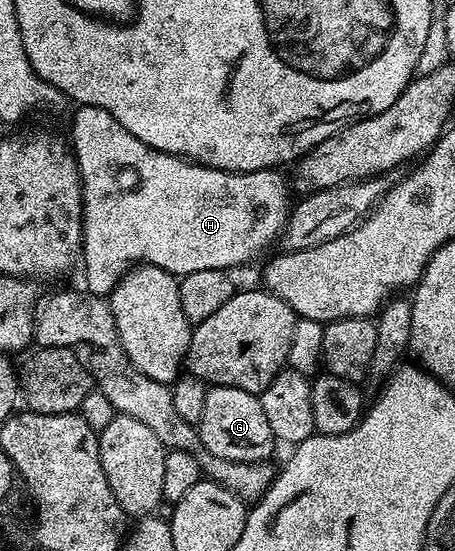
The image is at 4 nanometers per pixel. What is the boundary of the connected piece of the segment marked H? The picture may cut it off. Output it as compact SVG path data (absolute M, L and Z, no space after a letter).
M95 105L86 107L78 106L73 115L73 124L69 127L68 138L71 140L71 150L74 159L77 160L77 168L81 174L81 204L83 205L83 217L81 218L81 253L80 260L85 263L84 290L92 295L108 297L115 289L115 285L125 276L126 271L134 265L150 263L159 269L175 276L195 273L199 269L219 269L229 271L233 267L241 267L252 259L257 259L269 246L276 244L281 238L281 232L285 229L285 222L289 219L291 210L291 187L281 176L282 172L277 169L268 171L224 171L214 167L205 167L201 163L195 163L179 155L168 155L135 137L135 133L127 133L107 109L99 109Z

